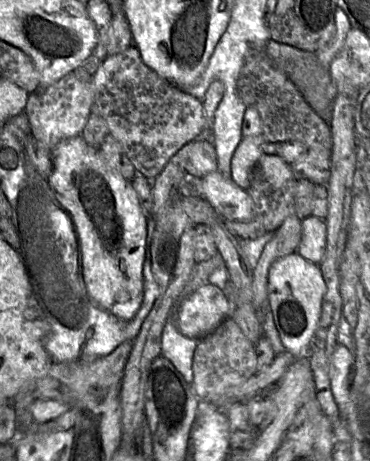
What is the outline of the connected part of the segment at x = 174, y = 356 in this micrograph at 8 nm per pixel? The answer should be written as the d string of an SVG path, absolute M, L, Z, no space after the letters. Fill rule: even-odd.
M174 310L169 321L163 329L161 337L161 353L168 358L186 381L193 381L193 357L197 338L183 334L173 321Z

